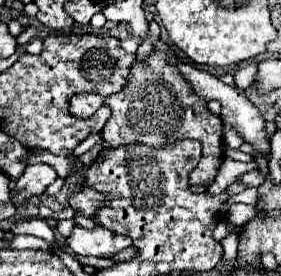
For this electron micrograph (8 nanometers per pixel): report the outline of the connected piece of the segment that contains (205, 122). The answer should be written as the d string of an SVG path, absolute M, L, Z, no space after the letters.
M153 52L151 58L147 62L135 62L133 68L131 68L131 76L127 80L127 86L123 92L115 94L115 96L109 96L107 98L107 104L109 108L113 110L111 118L107 120L105 128L103 128L103 142L101 142L101 152L99 156L103 156L107 150L111 148L117 148L117 146L123 146L123 144L151 144L153 148L163 148L167 144L173 144L175 140L183 140L183 138L191 138L191 140L199 140L203 144L203 162L197 164L197 168L191 172L189 176L189 182L195 186L209 186L215 182L215 176L219 172L219 166L223 162L223 148L225 148L225 142L223 142L223 122L219 116L211 114L209 108L207 108L207 102L197 98L193 94L193 90L189 88L189 84L181 78L181 74L165 60L163 54L159 52Z

